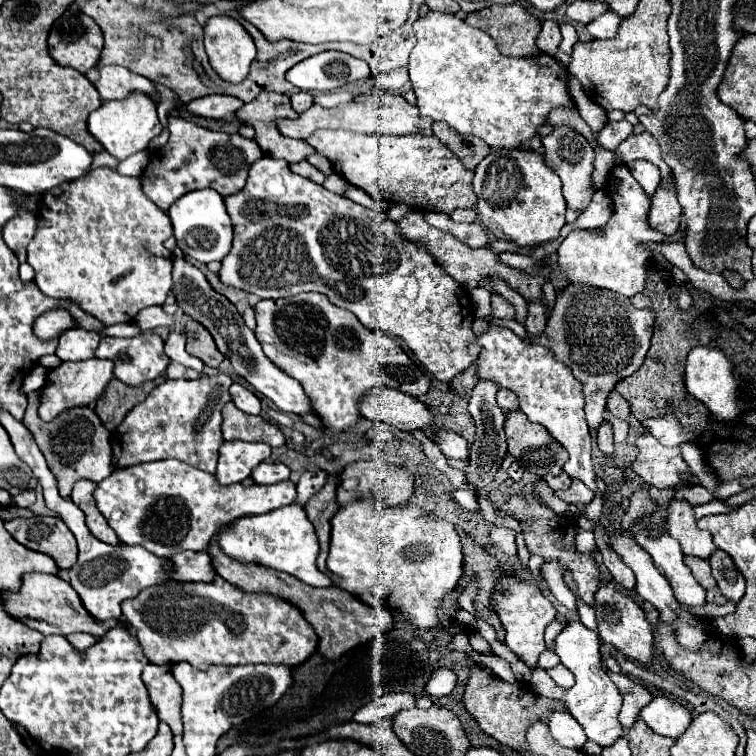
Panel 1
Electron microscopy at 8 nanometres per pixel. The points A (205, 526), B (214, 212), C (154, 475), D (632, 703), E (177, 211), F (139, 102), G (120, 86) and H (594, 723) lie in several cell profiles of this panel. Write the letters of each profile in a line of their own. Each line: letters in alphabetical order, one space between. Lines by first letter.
A C
B E
D
F
G
H

